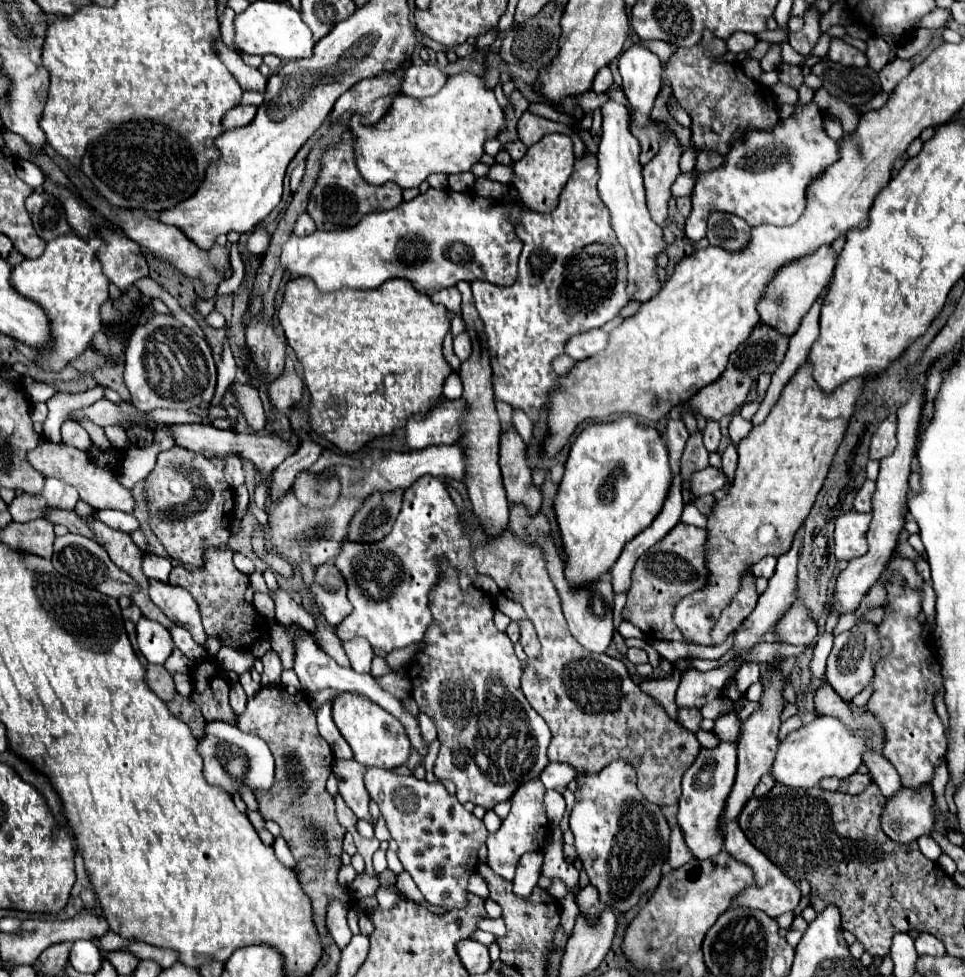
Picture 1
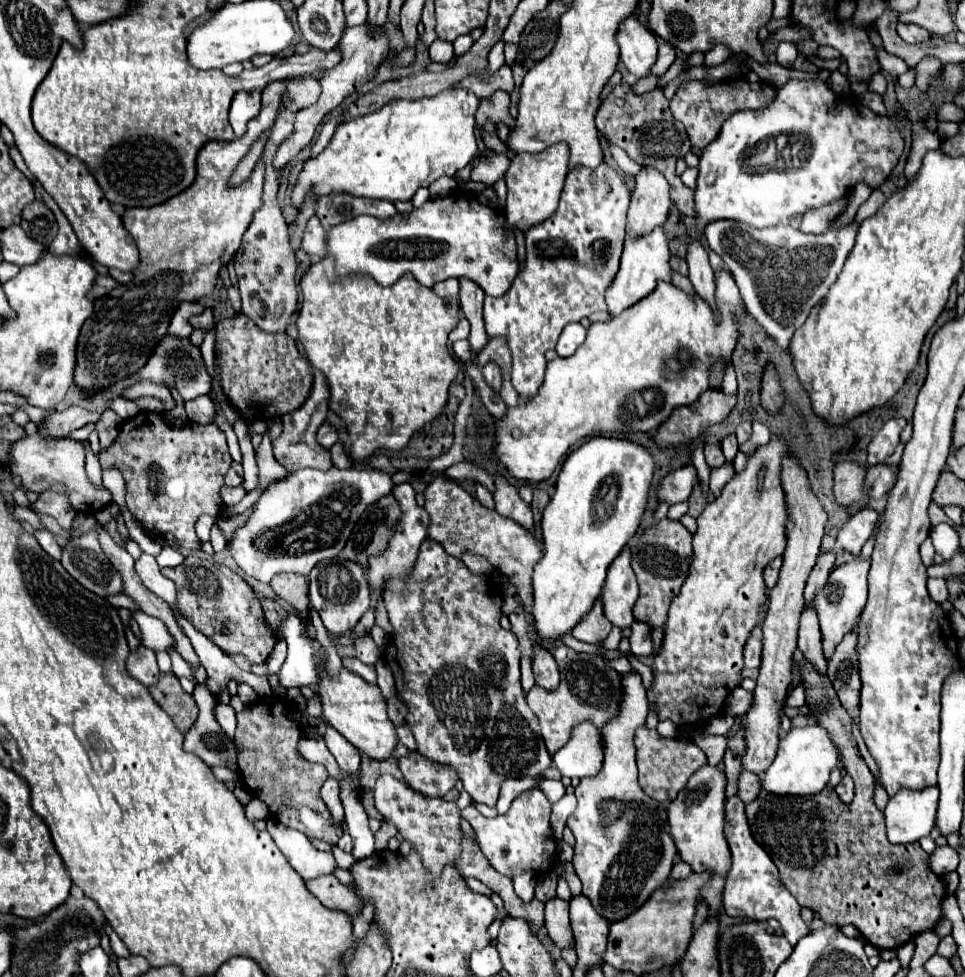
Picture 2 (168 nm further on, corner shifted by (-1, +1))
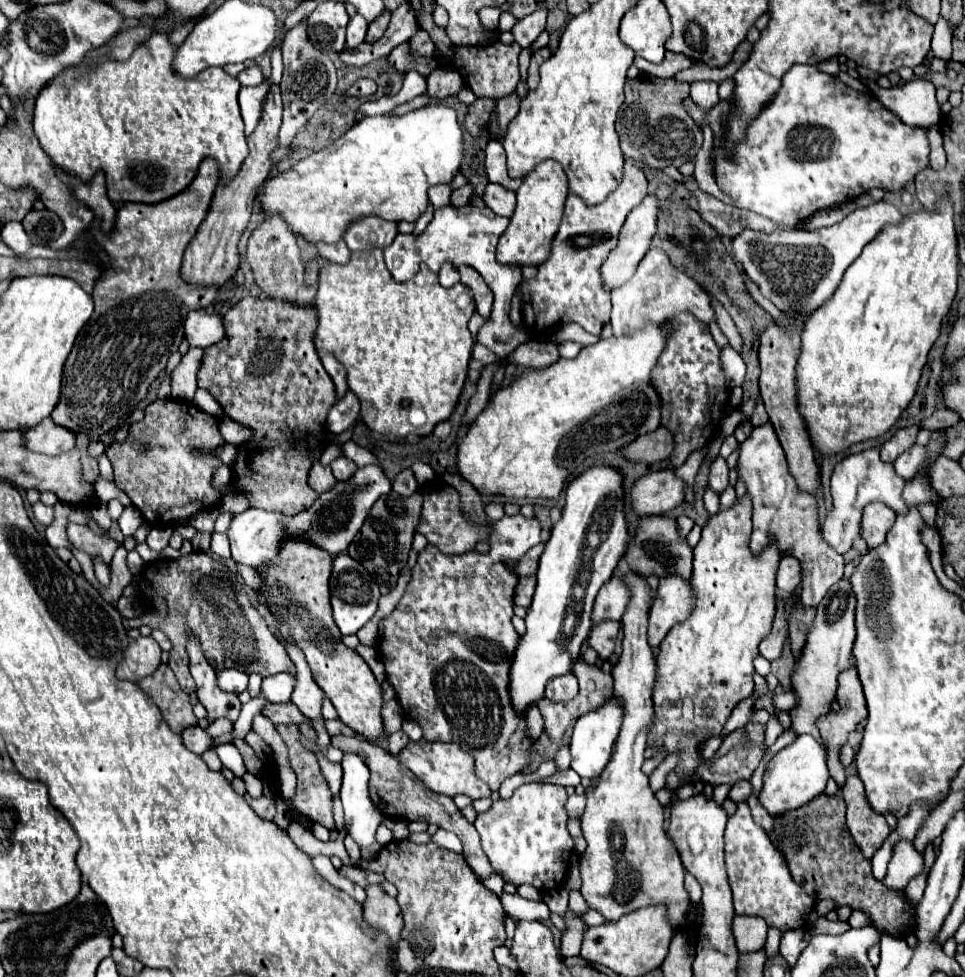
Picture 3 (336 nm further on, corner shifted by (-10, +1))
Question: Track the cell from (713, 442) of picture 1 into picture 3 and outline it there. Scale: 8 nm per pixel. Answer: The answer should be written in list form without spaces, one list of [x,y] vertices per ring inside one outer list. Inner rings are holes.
[[[719,456],[713,464],[711,464],[711,474],[709,474],[709,486],[711,490],[715,490],[717,494],[721,494],[727,488],[727,476],[729,476],[729,468],[727,462]]]

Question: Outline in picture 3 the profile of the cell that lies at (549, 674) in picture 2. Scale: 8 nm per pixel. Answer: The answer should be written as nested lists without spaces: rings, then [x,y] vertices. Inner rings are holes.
[[[569,672],[569,674],[559,676],[559,678],[555,678],[555,680],[551,680],[551,682],[547,684],[545,698],[549,698],[551,702],[565,702],[565,700],[575,698],[577,692],[579,692],[577,680],[575,680],[575,676]]]

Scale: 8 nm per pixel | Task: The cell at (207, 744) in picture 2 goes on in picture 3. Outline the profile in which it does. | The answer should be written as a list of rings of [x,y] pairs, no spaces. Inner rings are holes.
[[[199,726],[185,728],[181,732],[181,740],[183,740],[183,746],[195,754],[203,754],[205,750],[211,748],[211,736]]]

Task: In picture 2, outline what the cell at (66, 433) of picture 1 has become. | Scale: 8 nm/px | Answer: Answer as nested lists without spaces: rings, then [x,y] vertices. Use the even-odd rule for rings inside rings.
[[[83,441],[83,446],[86,452],[85,468],[88,478],[90,478],[90,481],[96,484],[98,488],[104,488],[102,484],[102,468],[98,457],[94,455],[88,442]]]

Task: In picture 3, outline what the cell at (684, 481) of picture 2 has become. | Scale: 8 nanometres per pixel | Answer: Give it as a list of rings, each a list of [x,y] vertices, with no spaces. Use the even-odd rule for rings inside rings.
[[[657,470],[641,476],[631,488],[631,508],[639,516],[665,514],[685,500],[685,484],[673,470]]]

